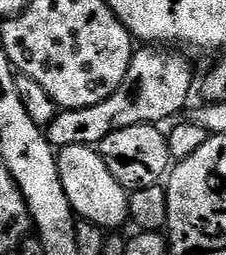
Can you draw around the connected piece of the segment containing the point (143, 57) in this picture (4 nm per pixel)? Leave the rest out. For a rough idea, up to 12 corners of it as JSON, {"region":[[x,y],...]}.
{"region":[[139,47],[108,100],[59,111],[51,146],[96,146],[178,113],[192,90],[176,50]]}

